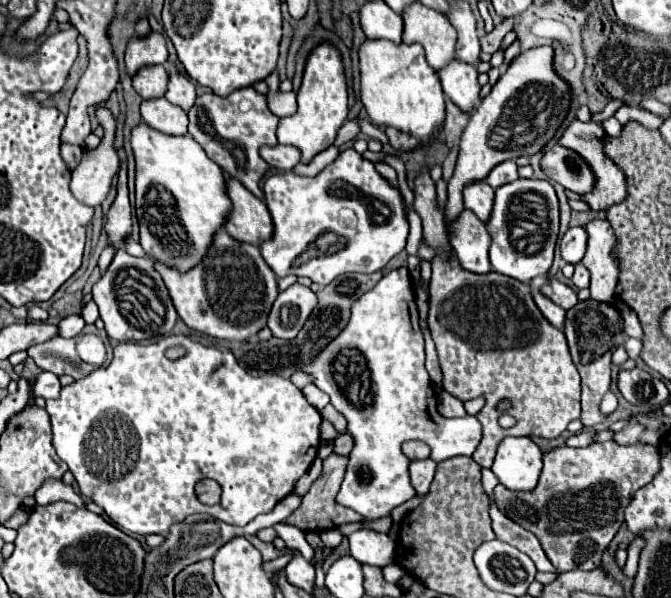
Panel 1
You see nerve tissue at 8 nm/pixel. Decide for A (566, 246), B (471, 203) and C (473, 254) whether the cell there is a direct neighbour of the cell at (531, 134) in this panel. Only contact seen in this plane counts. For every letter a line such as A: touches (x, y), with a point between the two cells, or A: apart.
A: apart
B: touches (465, 187)
C: touches (456, 218)

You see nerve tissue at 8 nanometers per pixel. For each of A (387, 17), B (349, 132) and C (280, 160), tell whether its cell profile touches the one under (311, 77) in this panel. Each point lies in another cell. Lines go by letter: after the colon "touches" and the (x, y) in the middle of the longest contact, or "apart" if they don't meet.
A: apart
B: touches (338, 131)
C: touches (295, 147)

